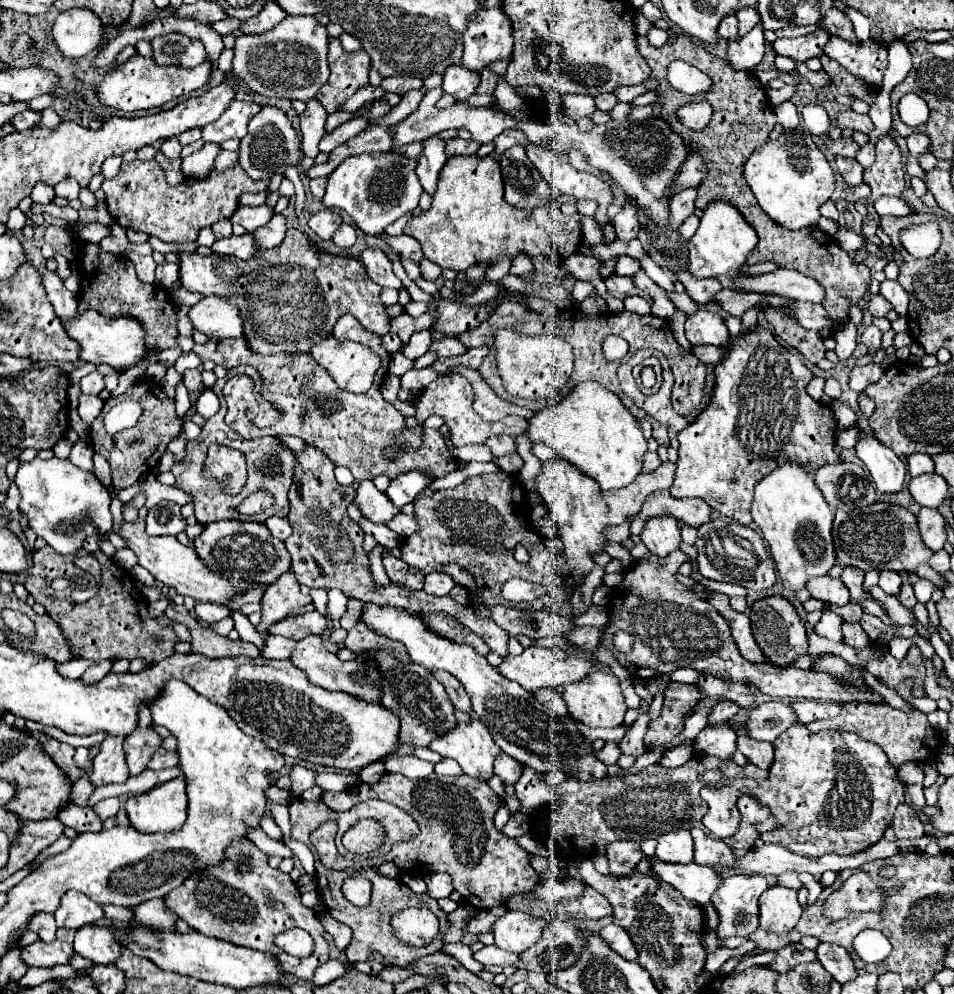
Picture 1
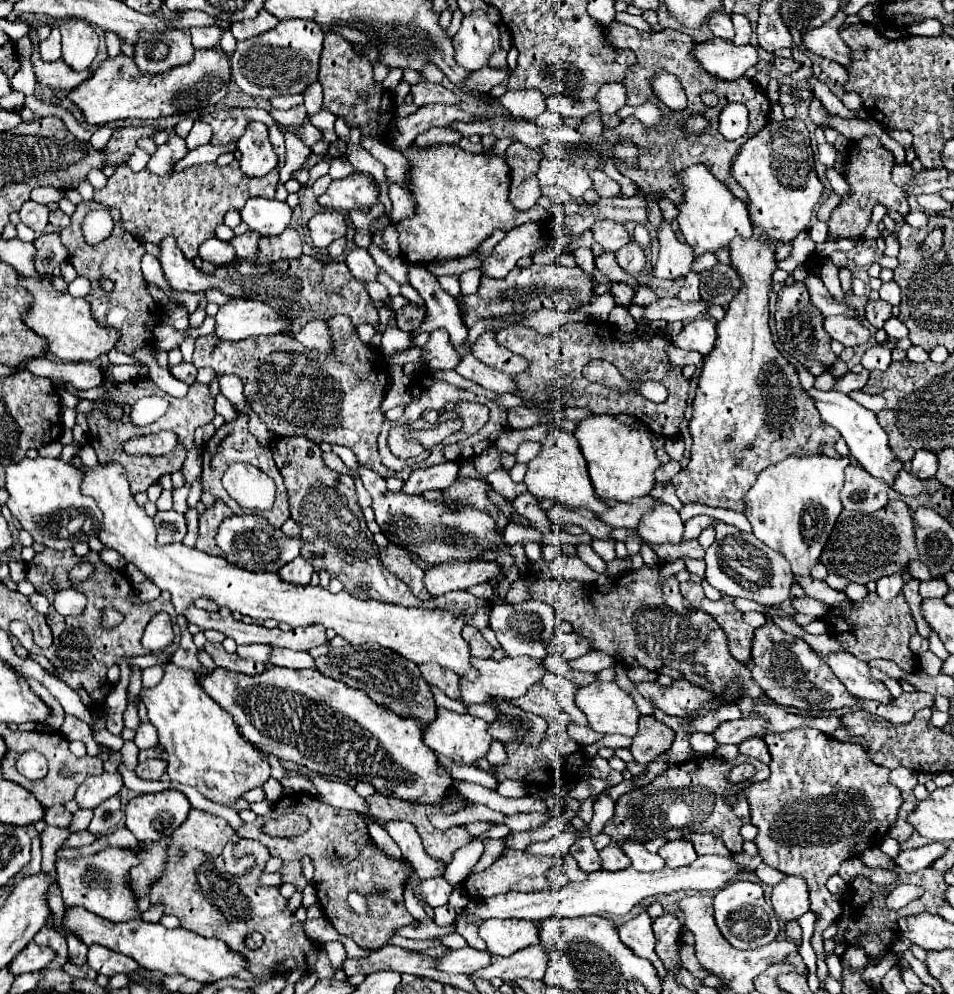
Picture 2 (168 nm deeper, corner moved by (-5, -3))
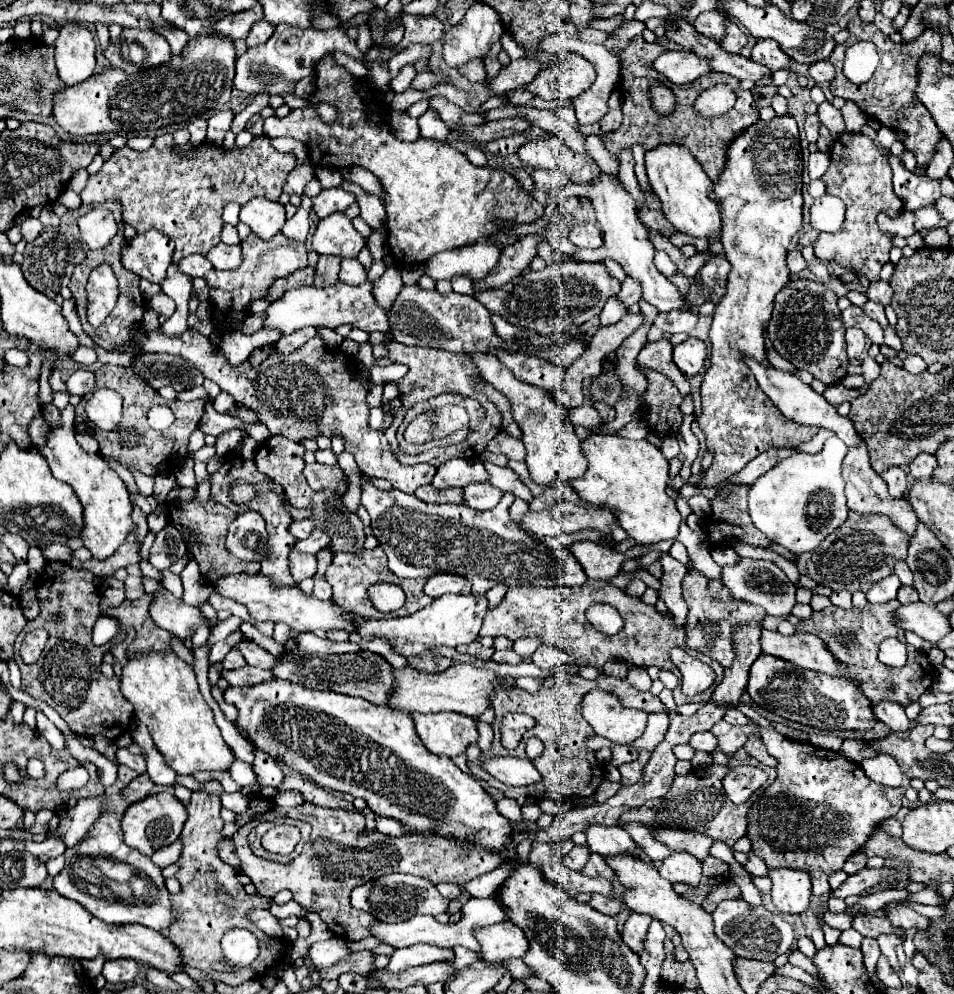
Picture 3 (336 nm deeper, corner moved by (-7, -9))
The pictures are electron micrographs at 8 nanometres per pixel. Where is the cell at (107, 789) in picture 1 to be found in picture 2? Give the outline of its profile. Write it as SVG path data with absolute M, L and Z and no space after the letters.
M80 808L78 812L74 812L70 830L72 830L72 832L82 832L82 830L86 830L86 826L88 826L90 820L92 820L92 812L94 812L92 808Z

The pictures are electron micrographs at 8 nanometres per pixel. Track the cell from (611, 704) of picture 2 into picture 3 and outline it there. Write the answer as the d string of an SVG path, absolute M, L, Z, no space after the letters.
M592 690L582 702L584 720L598 736L614 744L632 744L646 728L646 712L624 708L614 696L602 690Z

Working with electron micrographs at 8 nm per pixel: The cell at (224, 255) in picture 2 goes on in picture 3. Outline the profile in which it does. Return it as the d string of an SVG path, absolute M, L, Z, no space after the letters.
M202 254L186 256L186 258L184 258L184 260L180 260L180 264L178 264L178 270L180 270L180 272L184 272L186 276L190 276L190 278L204 276L210 268L212 268L212 264L210 264Z

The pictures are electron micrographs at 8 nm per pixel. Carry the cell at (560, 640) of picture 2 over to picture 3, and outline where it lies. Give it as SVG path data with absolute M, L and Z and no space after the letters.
M540 646L534 654L532 654L532 662L540 668L554 668L560 664L566 664L570 660L570 656L554 646Z

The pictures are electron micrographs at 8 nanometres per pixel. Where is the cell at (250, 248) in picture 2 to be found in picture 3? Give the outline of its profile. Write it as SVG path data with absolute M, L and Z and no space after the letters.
M216 244L216 248L212 248L206 258L212 262L212 266L216 270L234 270L240 266L242 254L240 254L240 246L228 246L228 244Z

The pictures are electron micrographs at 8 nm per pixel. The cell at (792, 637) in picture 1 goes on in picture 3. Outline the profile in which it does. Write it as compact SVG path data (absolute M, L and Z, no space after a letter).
M762 654L752 664L746 692L768 712L818 730L870 730L876 724L870 700L852 682L834 676L830 678L822 672L802 670L768 654Z

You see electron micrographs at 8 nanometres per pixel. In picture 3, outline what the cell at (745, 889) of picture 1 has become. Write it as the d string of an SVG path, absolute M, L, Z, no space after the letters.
M742 898L736 900L722 900L716 910L712 912L716 936L738 956L748 960L768 960L772 962L776 956L790 950L794 942L792 926L782 920L782 916L768 912L764 906L750 906Z

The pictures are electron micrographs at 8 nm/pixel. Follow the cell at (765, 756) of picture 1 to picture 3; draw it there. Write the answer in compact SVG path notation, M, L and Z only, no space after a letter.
M756 734L748 736L748 742L744 744L744 748L750 752L752 758L756 758L758 762L762 762L764 766L776 766L776 758L772 758L772 756L766 752L764 742L760 740L760 736L756 736Z

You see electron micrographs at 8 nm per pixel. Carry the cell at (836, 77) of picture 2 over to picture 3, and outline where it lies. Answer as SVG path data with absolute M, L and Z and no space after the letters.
M816 62L808 68L808 76L816 82L816 84L822 84L822 82L832 82L834 78L834 68L832 68L832 62Z

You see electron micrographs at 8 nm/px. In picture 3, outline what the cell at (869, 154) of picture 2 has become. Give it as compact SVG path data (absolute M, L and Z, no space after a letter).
M842 134L834 140L834 144L830 146L830 166L826 170L826 174L822 176L824 184L826 184L826 192L832 196L838 196L844 200L846 204L846 220L842 224L842 230L838 230L838 234L820 234L818 240L814 242L814 256L826 262L836 262L840 266L846 268L858 268L870 282L880 278L880 268L884 262L888 262L888 254L892 250L892 234L886 234L878 228L876 218L878 214L886 214L890 218L896 218L904 212L904 206L900 202L900 198L894 194L892 190L892 170L888 168L888 160L878 152L878 148L874 146L874 142L864 136L864 134Z

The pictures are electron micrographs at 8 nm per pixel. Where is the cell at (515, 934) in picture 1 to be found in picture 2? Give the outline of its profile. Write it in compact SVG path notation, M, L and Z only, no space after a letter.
M486 920L480 924L480 936L486 942L486 950L498 956L510 956L530 944L538 944L538 924L530 920Z

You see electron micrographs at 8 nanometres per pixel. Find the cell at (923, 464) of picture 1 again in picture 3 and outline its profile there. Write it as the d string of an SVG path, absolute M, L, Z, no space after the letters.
M920 454L910 464L910 474L914 478L930 478L936 468L936 456L934 454Z

